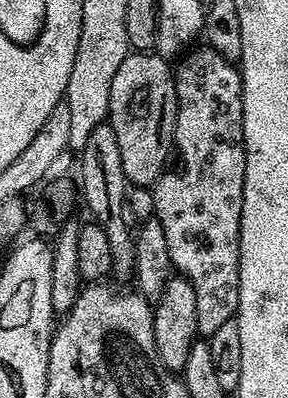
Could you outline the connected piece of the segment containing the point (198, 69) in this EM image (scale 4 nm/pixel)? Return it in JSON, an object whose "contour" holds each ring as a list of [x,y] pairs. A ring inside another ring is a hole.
{"contour":[[[193,47],[176,62],[173,74],[173,86],[177,92],[177,118],[173,121],[173,144],[175,157],[181,160],[178,169],[170,168],[162,173],[156,185],[152,186],[155,216],[163,223],[163,235],[167,235],[167,251],[171,255],[174,270],[189,280],[195,287],[195,315],[197,316],[197,332],[208,339],[215,335],[223,323],[234,320],[239,307],[239,271],[241,270],[241,212],[243,211],[243,179],[245,178],[245,140],[243,139],[243,95],[241,94],[241,70],[234,62],[219,55],[219,51],[208,47]]]}

